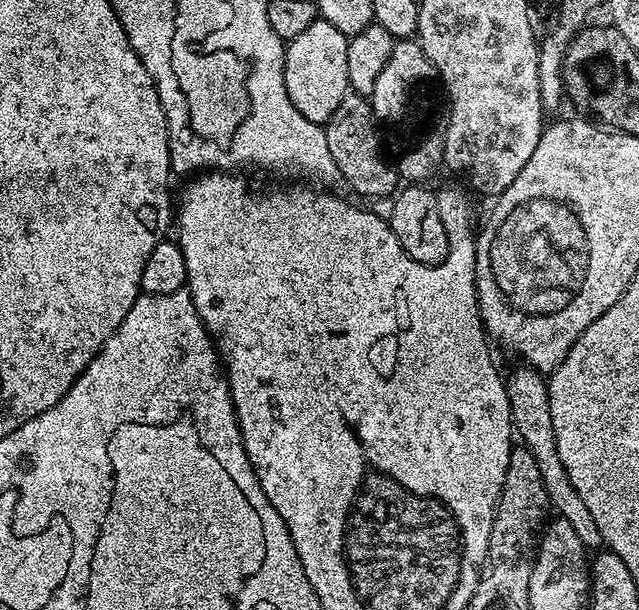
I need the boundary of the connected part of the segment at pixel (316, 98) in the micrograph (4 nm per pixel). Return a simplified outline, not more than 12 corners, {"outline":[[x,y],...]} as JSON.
{"outline":[[317,19],[286,45],[292,107],[325,126],[351,92],[348,38]]}

